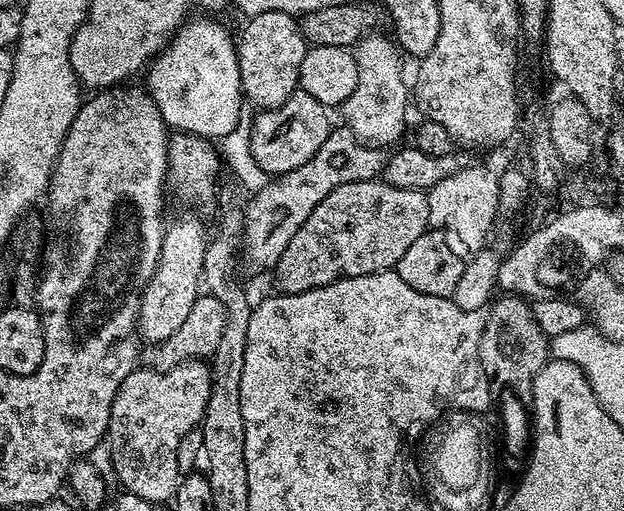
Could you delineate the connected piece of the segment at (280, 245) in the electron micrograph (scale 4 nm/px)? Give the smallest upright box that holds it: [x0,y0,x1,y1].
[242,127,387,270]

